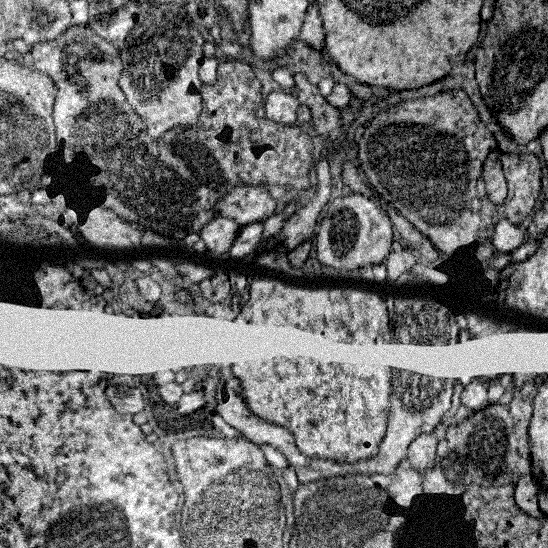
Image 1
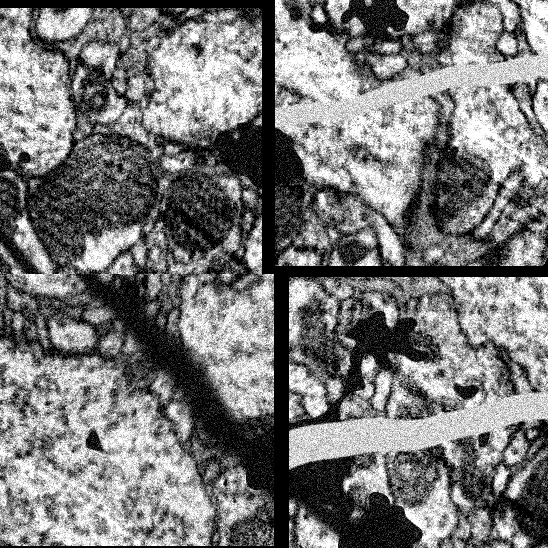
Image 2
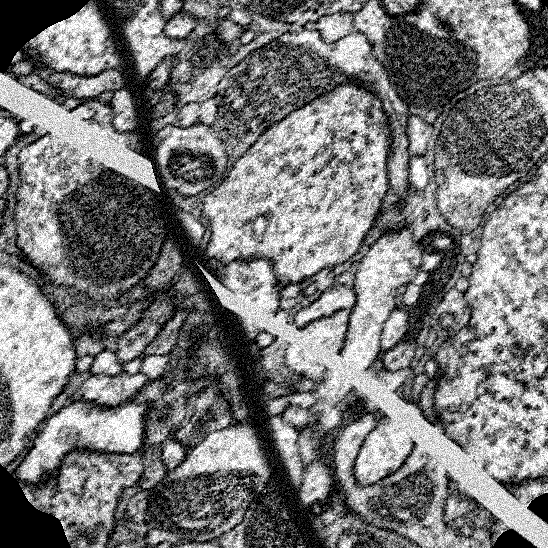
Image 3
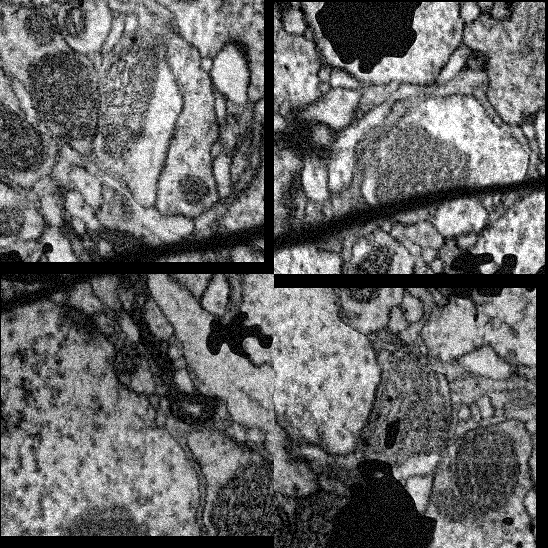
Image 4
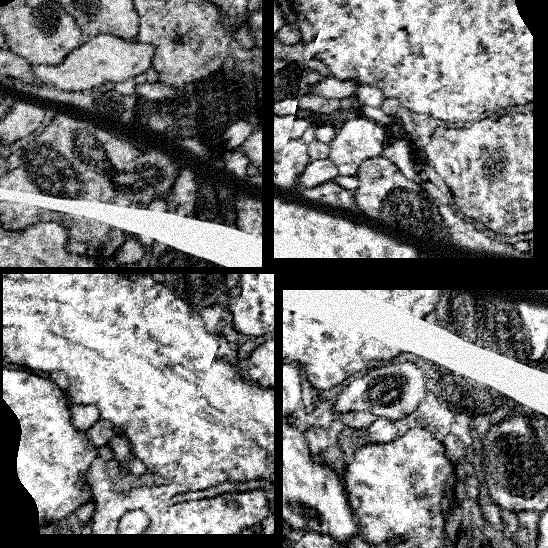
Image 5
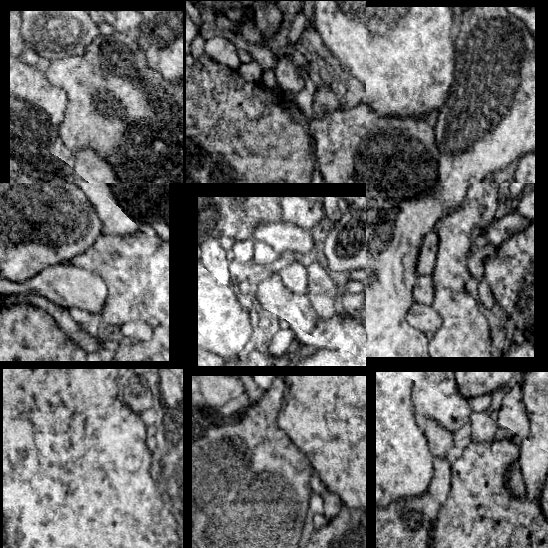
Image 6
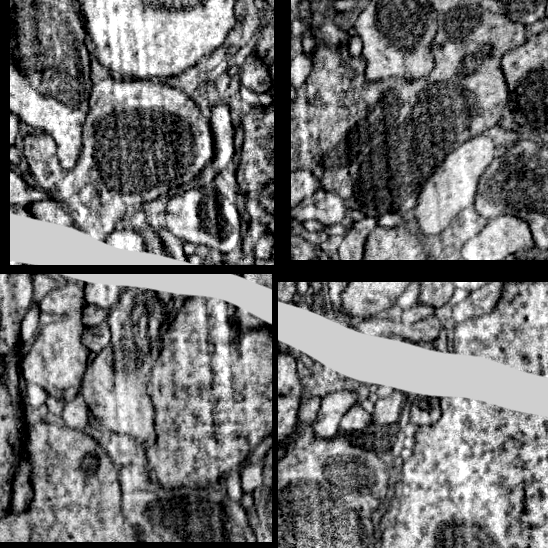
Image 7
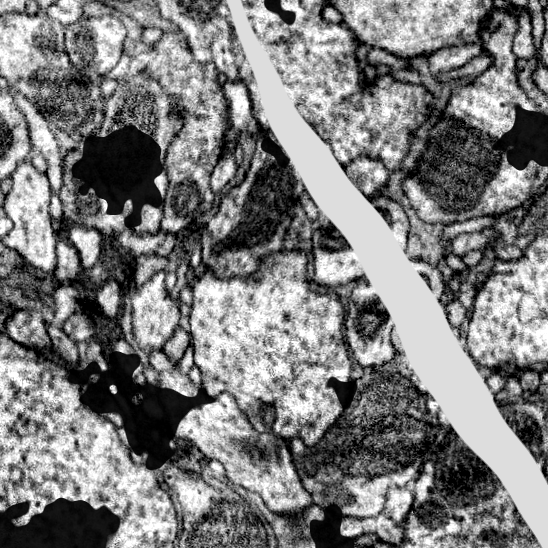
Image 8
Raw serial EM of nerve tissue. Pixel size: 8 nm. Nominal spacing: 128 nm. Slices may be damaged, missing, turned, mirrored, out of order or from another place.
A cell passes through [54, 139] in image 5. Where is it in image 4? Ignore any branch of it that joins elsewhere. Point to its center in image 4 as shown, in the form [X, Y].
[187, 187]

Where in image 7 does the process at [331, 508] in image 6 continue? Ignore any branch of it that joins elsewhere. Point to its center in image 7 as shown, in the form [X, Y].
[234, 489]

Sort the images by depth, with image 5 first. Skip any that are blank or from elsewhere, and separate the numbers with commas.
5, 2, 8, 4, 3, 1, 7, 6

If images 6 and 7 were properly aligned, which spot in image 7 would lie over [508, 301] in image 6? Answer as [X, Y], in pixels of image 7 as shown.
[6, 323]

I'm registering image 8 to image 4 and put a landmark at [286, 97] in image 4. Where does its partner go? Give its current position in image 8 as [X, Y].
[313, 83]

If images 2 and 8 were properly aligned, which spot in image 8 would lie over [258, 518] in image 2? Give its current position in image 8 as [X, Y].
[220, 528]

